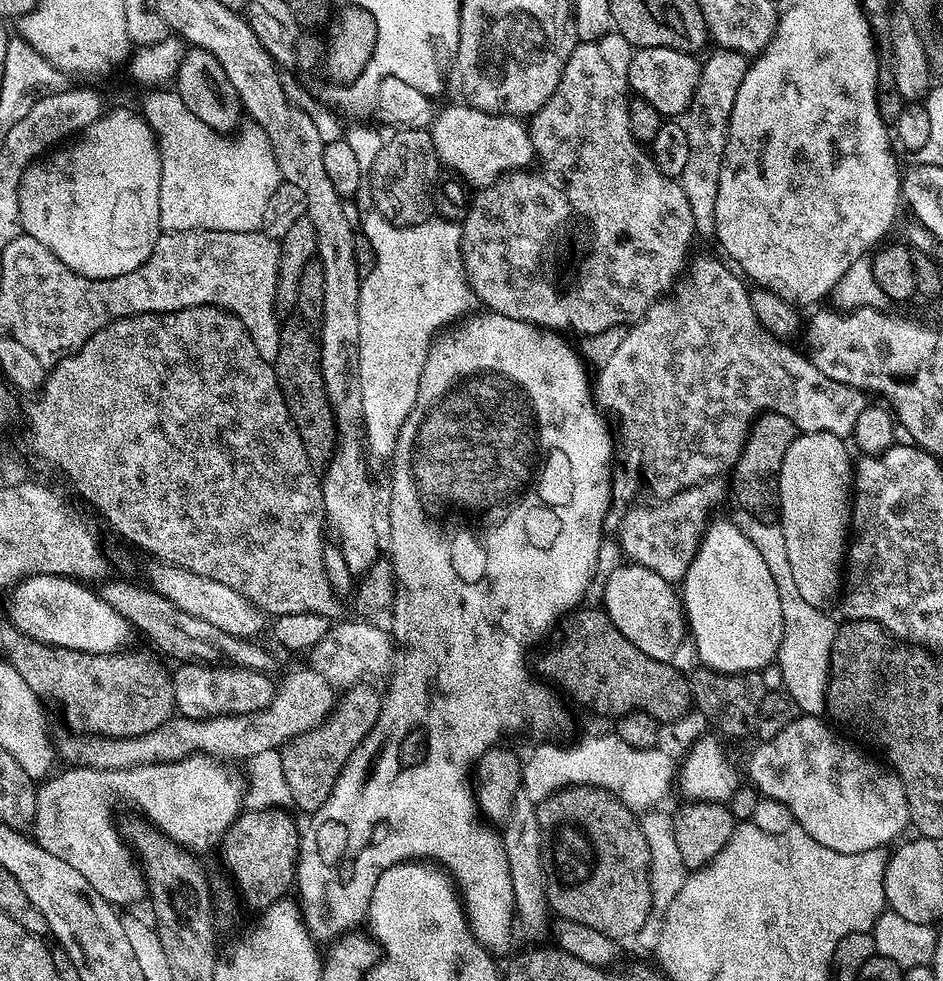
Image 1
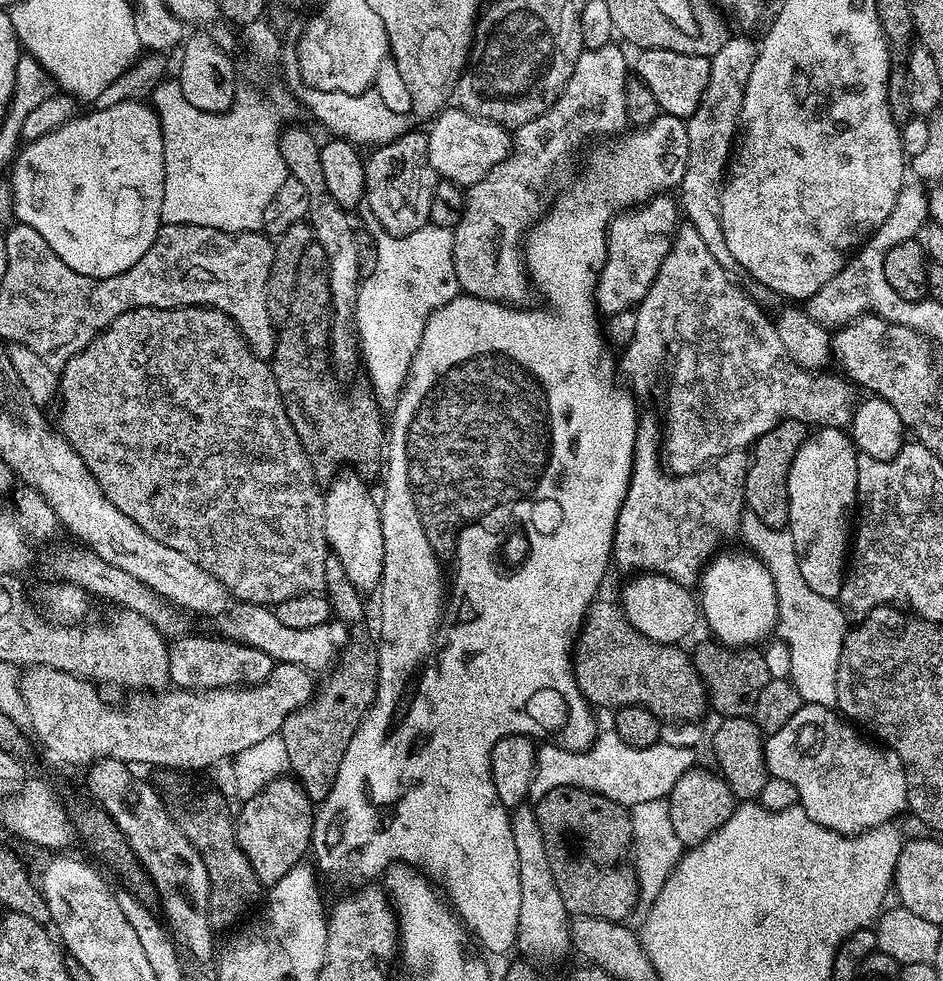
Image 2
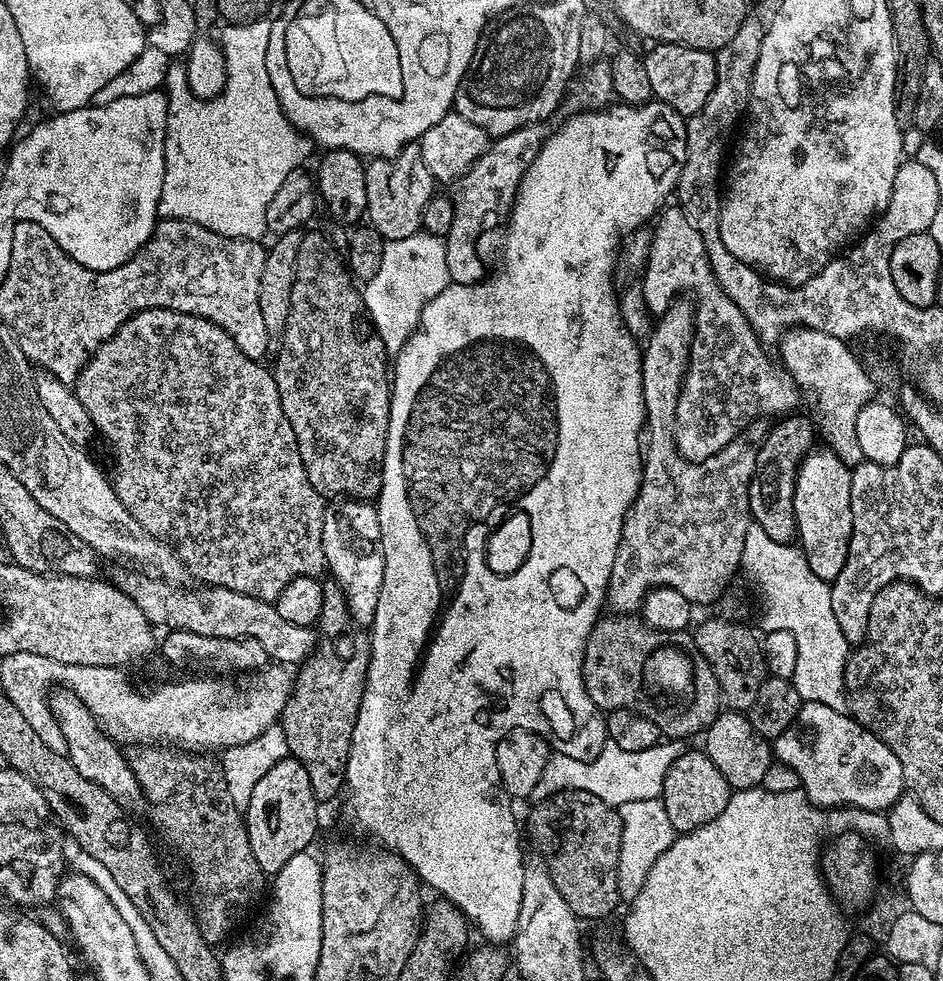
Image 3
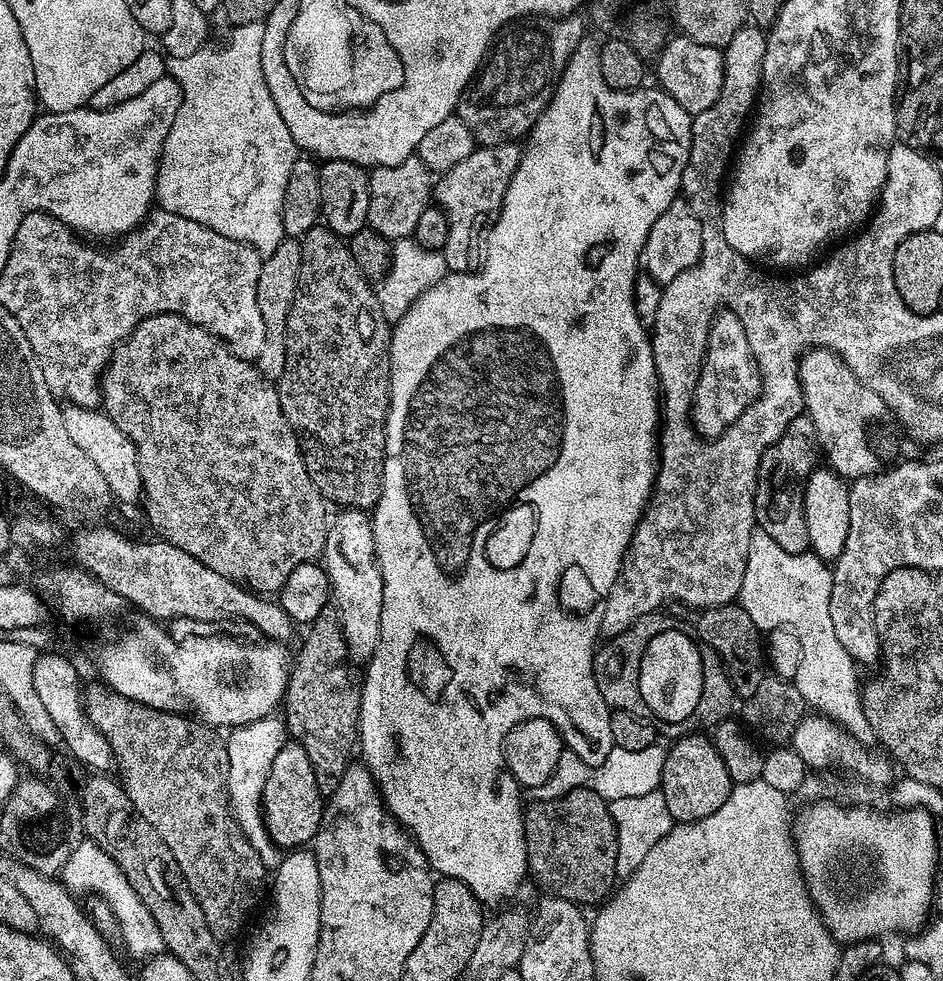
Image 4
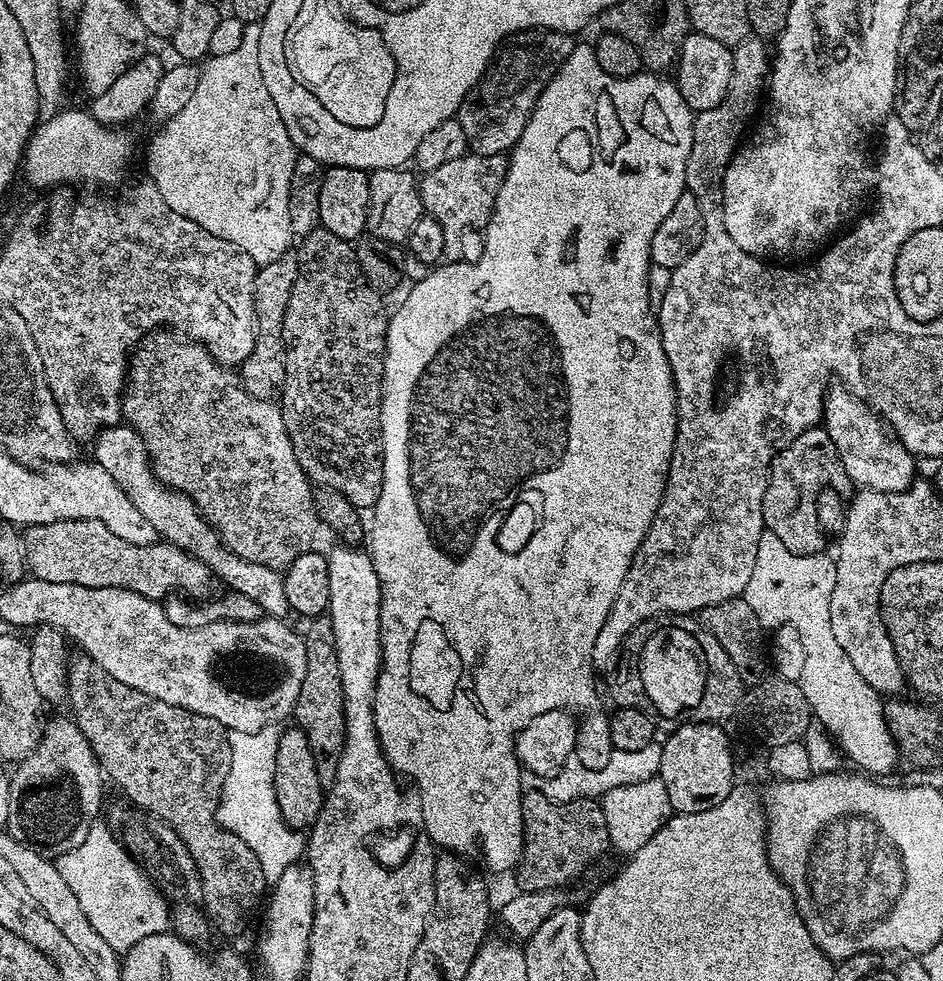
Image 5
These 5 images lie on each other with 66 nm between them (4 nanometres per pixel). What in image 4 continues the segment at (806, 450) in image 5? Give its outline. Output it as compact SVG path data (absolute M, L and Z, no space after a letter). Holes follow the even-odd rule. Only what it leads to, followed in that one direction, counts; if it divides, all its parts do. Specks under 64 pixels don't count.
M801 414L788 423L784 437L766 450L760 463L761 473L772 477L756 485L756 523L759 531L770 534L782 550L790 554L809 551L808 530L804 517L804 485L811 472L816 471L818 441L814 422Z

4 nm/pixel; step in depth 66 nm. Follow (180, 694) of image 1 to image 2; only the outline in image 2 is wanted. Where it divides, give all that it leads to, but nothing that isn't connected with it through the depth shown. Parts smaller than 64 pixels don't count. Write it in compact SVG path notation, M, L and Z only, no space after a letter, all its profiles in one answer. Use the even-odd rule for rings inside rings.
M200 636L173 639L168 647L169 681L183 691L208 691L226 687L252 687L269 676L274 660L264 651L222 640L216 647Z

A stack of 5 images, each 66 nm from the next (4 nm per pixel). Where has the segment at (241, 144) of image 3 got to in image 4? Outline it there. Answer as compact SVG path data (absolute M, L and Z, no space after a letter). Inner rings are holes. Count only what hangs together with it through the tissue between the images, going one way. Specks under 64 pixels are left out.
M257 25L237 30L230 28L227 35L226 48L220 51L199 48L186 58L172 60L169 65L169 75L180 83L185 99L197 109L194 122L189 122L187 115L182 114L170 128L156 171L154 200L170 214L190 218L190 222L198 222L226 238L234 238L249 244L261 254L267 254L286 239L280 207L290 170L294 170L294 162L298 158L298 149L266 85L262 71L262 43L265 37L262 28Z

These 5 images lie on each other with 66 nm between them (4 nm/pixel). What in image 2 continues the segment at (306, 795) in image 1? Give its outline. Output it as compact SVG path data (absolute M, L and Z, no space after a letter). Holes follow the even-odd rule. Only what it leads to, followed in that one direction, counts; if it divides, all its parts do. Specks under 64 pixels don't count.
M364 636L354 637L352 645L350 644L351 640L347 647L339 653L331 671L323 677L323 679L325 678L324 685L321 688L319 685L315 689L314 695L307 704L302 705L301 708L295 708L288 715L278 733L286 742L286 754L288 755L286 764L287 767L292 767L293 773L291 772L291 775L303 792L306 793L308 799L313 802L323 802L330 794L330 790L334 786L334 778L338 778L338 766L342 766L342 754L346 754L346 746L350 746L350 740L354 738L358 726L363 722L364 716L368 712L368 708L372 705L372 701L376 699L377 645L373 641L371 644Z

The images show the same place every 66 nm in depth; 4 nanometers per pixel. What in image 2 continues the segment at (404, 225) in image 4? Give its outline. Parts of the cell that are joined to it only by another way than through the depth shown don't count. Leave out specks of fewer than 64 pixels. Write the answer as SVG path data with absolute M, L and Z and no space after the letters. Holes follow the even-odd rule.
M423 131L403 132L388 144L381 144L364 162L366 208L378 218L381 229L391 236L414 234L430 218L430 198L438 179L428 157L428 138Z

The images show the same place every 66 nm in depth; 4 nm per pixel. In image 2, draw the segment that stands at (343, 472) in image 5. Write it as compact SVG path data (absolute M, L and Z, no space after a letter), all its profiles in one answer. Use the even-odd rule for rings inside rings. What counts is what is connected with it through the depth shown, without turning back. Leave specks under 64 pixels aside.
M313 242L298 261L298 274L290 309L291 322L283 325L276 337L276 349L270 361L272 373L278 382L290 426L294 426L298 434L300 448L307 454L317 481L335 481L338 473L344 470L339 468L344 468L347 464L352 467L349 469L355 470L361 477L369 478L368 476L374 475L379 468L381 471L382 445L386 440L385 425L383 428L376 417L377 397L343 396L324 373L330 368L325 353L312 352L312 340L308 337L307 330L300 325L316 324L323 316L325 319L329 312L328 259L322 246Z

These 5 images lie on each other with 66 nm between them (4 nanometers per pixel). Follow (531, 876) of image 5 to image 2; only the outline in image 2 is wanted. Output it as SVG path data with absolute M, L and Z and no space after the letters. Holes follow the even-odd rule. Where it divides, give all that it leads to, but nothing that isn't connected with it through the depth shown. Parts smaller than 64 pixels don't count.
M559 788L535 801L534 811L554 870L554 882L568 913L573 917L627 921L628 911L638 904L636 869L630 863L632 817L629 809L585 788Z

